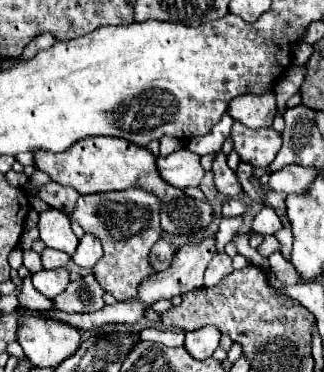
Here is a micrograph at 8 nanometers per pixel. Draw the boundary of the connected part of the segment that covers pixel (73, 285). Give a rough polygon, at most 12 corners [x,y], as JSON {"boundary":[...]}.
{"boundary":[[92,274],[68,284],[52,302],[64,312],[96,312],[102,286]]}

